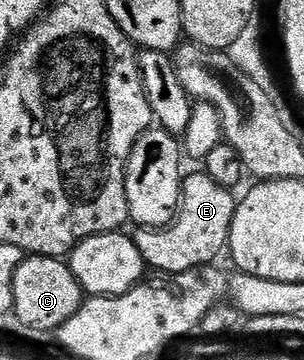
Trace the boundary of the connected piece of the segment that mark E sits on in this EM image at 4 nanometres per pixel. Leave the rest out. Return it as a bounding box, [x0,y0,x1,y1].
[133,170,238,276]

